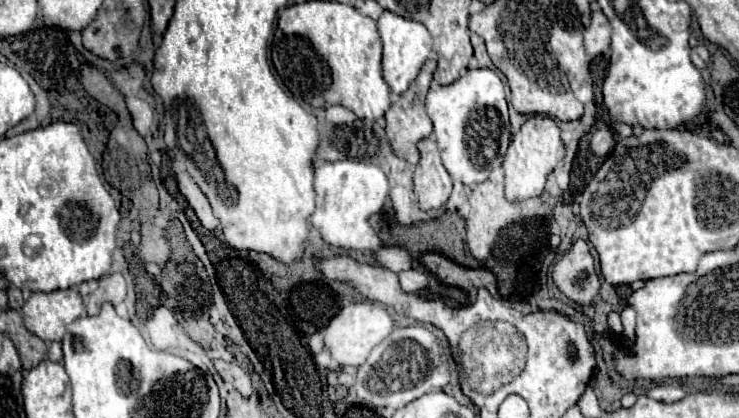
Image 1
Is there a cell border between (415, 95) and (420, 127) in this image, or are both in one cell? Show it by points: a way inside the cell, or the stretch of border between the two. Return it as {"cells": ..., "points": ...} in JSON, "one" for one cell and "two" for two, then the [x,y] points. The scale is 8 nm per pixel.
{"cells":"one","points":[[416,111]]}

